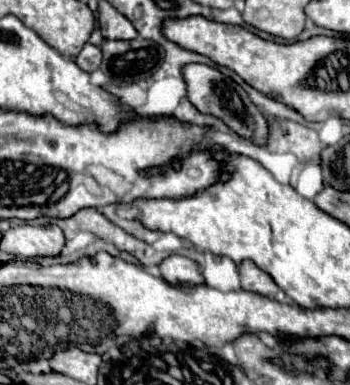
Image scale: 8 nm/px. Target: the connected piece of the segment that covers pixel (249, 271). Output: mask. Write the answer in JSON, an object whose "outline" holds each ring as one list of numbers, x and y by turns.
{"outline":[[243,261,239,265,239,275,241,275,241,285,245,291,253,291,265,297,275,297,275,293,279,291,273,277,261,271,253,261]]}

